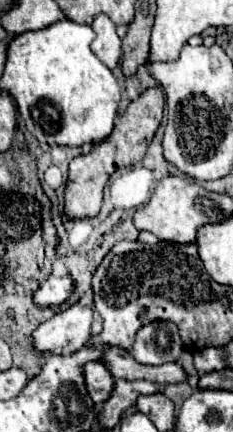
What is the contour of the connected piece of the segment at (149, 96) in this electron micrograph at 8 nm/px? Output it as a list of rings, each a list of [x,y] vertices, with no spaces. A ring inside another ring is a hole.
[[[149,87],[139,95],[139,99],[131,101],[119,119],[115,119],[113,133],[103,139],[101,143],[95,143],[93,149],[87,155],[79,155],[69,163],[69,181],[65,187],[65,215],[67,217],[97,217],[101,209],[103,199],[103,187],[109,179],[109,175],[119,169],[133,163],[139,163],[161,123],[165,109],[165,95],[161,87]]]

